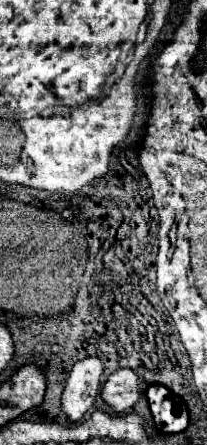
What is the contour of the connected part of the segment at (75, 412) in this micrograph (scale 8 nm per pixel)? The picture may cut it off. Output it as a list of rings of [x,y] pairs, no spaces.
[[[96,355],[86,357],[72,367],[62,393],[62,411],[70,421],[80,421],[94,405],[100,391],[102,371],[104,363]]]

